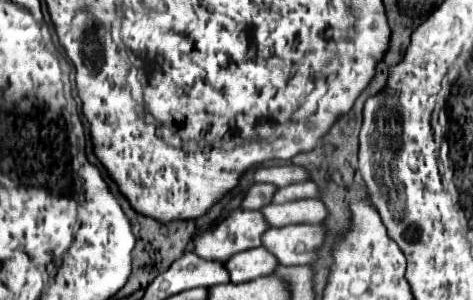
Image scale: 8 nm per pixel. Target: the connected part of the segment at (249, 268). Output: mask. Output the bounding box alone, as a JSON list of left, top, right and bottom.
[226,247,280,283]

